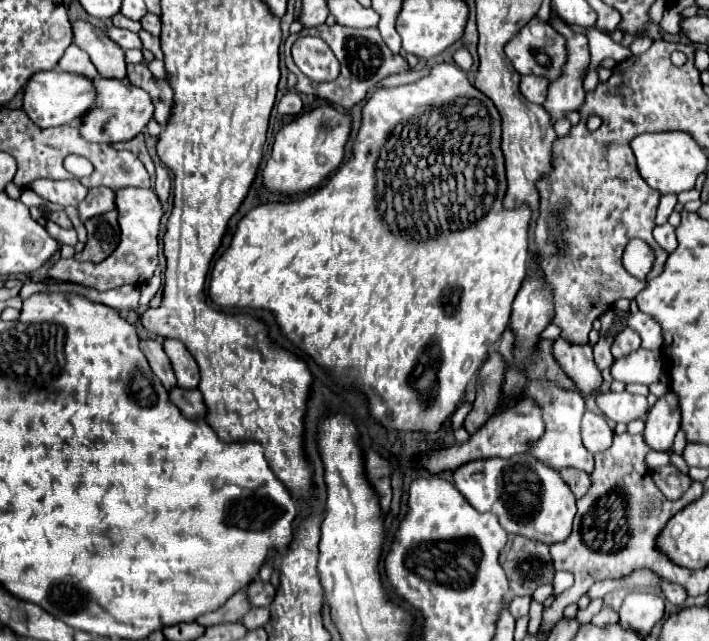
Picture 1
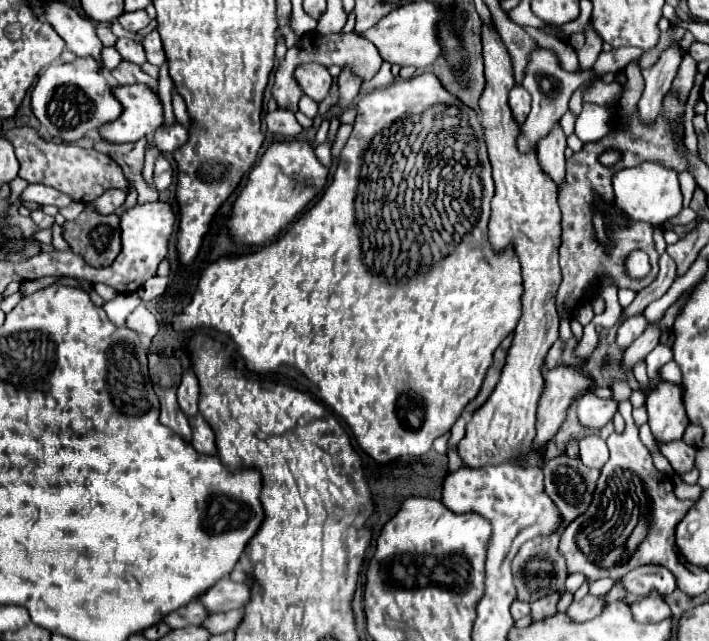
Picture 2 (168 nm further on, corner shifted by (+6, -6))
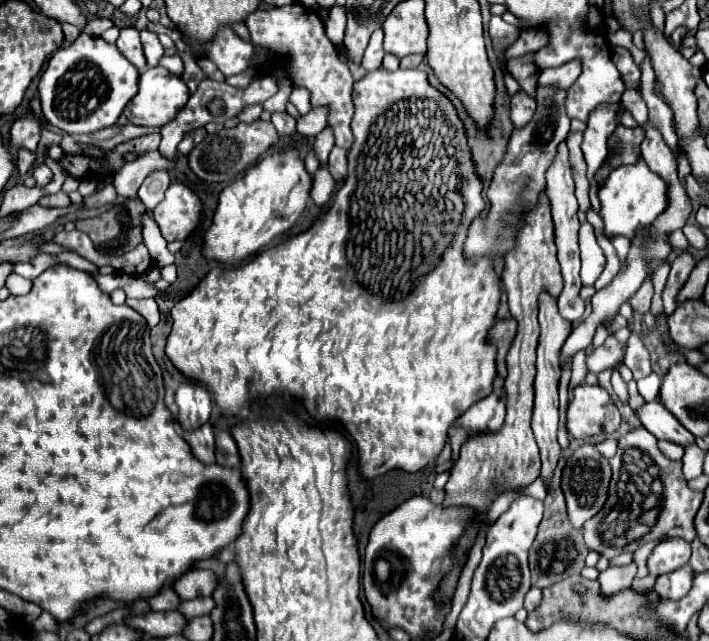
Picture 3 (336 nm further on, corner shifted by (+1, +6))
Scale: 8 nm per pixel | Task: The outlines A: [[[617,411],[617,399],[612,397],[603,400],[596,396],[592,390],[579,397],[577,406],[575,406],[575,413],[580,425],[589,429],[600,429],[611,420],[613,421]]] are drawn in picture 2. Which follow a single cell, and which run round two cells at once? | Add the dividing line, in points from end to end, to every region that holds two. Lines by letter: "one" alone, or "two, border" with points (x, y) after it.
A: one

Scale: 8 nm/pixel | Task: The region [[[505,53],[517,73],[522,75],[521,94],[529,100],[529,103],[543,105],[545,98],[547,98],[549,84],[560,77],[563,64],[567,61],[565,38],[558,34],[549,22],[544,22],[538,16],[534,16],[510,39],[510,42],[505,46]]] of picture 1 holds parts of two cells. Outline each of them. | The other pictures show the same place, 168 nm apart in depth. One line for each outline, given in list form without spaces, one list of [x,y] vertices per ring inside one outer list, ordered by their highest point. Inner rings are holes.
[[[534,16],[510,39],[505,46],[505,53],[520,75],[541,75],[552,82],[560,77],[563,64],[567,61],[567,43],[565,43],[565,38],[550,26],[549,22],[544,22],[538,16]]]
[[[522,75],[520,91],[529,100],[529,103],[543,105],[545,98],[547,98],[550,83],[549,79],[541,77],[541,75]]]

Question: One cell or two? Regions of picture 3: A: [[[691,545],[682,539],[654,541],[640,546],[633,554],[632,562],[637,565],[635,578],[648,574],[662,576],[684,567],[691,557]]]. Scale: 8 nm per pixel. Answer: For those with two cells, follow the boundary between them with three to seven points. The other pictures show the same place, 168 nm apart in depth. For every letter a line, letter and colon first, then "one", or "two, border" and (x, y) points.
A: two, border (659, 542), (646, 557), (645, 567), (648, 573)

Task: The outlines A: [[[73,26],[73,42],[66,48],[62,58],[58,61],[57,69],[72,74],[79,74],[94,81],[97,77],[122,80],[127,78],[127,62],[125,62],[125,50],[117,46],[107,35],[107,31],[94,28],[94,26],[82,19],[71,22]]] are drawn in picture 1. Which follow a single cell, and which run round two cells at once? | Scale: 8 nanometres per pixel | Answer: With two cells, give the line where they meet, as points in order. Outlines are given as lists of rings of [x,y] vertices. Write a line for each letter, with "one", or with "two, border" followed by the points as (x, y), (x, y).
A: two, border (73, 42), (87, 55), (99, 76)

